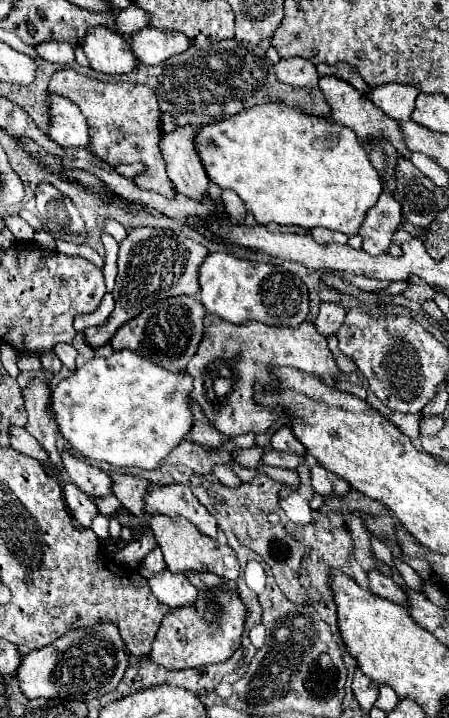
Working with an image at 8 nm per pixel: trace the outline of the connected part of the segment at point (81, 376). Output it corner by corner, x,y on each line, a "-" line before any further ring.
120,350
110,358
92,358
60,380
50,392
50,414
76,454
114,466
154,470
192,428
190,390
190,376
172,374
132,350

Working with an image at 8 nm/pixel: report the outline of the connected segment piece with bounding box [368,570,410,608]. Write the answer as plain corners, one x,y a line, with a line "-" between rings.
376,570
368,572
368,582
370,582
370,590
380,596
380,598
386,598
386,600
392,600
404,608
410,608
410,602
408,602
408,594
396,586
396,582
390,578
390,576
384,576

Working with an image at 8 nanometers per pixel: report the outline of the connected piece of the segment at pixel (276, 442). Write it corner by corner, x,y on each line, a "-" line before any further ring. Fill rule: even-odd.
288,424
278,428
274,432
274,436
272,436
272,448
278,450
278,452
288,452
288,454
298,454
298,456
306,454
306,448
296,440
296,436
292,434

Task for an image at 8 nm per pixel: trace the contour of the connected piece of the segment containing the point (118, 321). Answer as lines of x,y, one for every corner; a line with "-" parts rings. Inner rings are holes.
132,228
126,240
120,244
118,276
116,276
116,286
112,290
116,306
100,326
84,330
84,342
96,350
108,344
108,340
122,324
136,318
150,304
170,296
198,294
200,292
198,268
206,256
208,250
186,236
170,236
168,232
156,228

